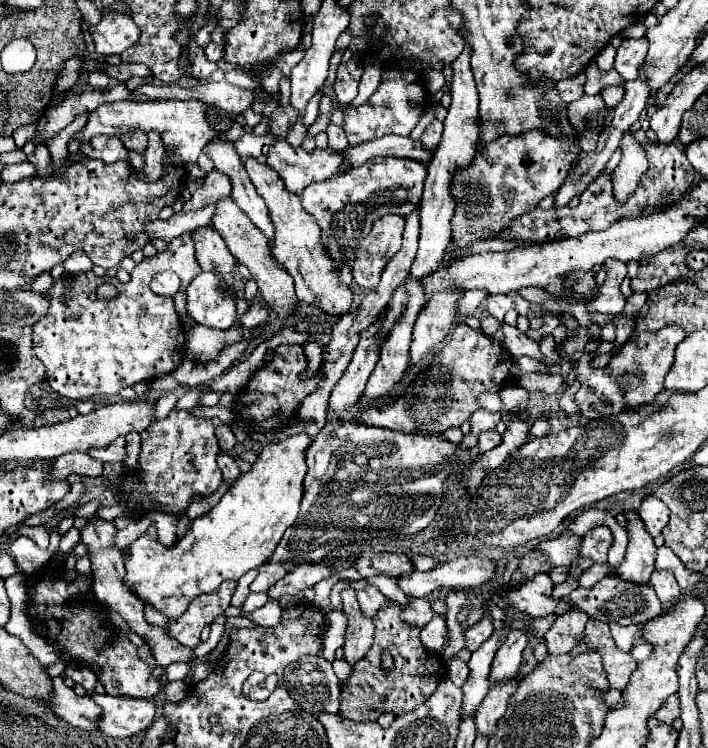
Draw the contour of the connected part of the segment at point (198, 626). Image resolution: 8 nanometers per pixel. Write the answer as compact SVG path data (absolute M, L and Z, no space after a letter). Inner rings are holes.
M219 588L219 592L213 592L203 600L191 600L189 608L177 620L169 620L171 636L183 646L195 648L201 642L201 630L229 608L233 592L235 588Z

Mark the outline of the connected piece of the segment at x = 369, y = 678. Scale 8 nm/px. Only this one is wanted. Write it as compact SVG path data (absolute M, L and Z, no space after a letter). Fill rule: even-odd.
M391 602L389 606L383 606L379 614L375 616L375 640L371 650L367 652L365 660L359 660L353 666L351 676L341 686L341 706L339 714L353 722L365 722L365 720L377 720L383 712L393 712L395 716L401 716L405 712L411 712L413 708L421 706L437 688L439 680L447 676L447 666L439 658L439 654L431 654L421 646L417 628L407 626L399 618L401 608L397 602ZM389 650L395 658L393 672L385 672L381 668L381 652Z

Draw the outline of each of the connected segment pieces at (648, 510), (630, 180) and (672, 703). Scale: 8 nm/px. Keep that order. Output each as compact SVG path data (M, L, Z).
M647 496L639 508L639 518L645 524L645 530L655 538L669 522L669 508L655 496Z
M629 132L621 140L621 150L623 150L623 158L619 166L613 170L613 188L615 188L615 198L619 202L625 202L635 192L639 178L643 176L649 164L645 150Z
M673 694L673 696L669 696L669 698L665 700L665 704L657 710L655 718L661 720L661 722L665 722L665 724L671 724L675 718L679 718L679 712L681 712L681 708L679 708L679 696Z

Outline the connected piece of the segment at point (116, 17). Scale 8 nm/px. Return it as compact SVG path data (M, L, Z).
M105 12L103 20L97 26L87 24L87 30L95 36L95 50L101 56L121 54L139 38L139 28L135 22L129 16L115 12Z

